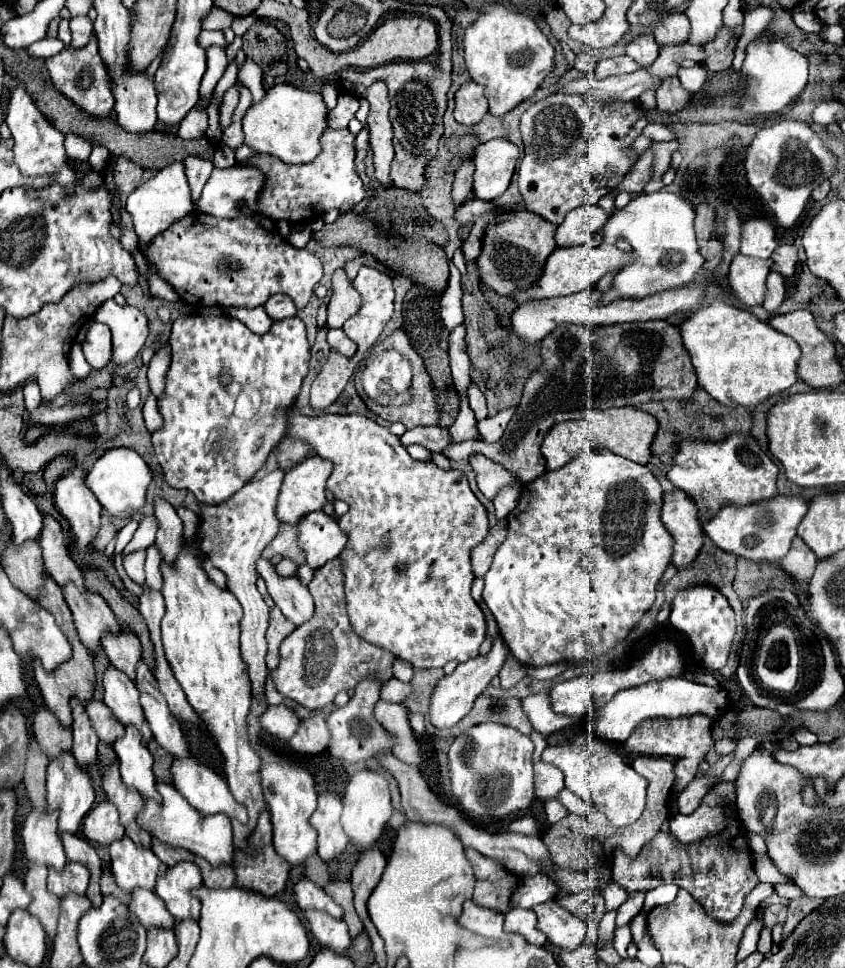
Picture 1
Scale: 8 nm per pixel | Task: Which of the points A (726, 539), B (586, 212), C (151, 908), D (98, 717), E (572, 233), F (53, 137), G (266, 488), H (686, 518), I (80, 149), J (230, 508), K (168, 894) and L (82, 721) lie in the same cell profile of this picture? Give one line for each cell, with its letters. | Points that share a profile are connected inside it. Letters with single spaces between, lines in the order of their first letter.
A
B E
C
D
F
G J
H
I
K
L

